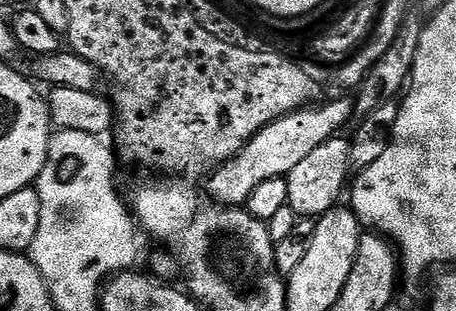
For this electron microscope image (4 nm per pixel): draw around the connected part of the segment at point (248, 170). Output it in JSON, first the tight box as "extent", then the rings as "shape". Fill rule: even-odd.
{"extent":[206,100,352,206],"shape":[[[331,100],[328,104],[322,104],[314,110],[291,112],[288,116],[273,121],[248,140],[247,145],[237,155],[218,165],[206,181],[212,198],[219,204],[227,204],[226,206],[246,205],[249,194],[253,194],[253,190],[257,190],[261,182],[269,182],[269,178],[286,178],[293,166],[298,166],[312,150],[317,150],[321,142],[336,139],[342,133],[339,131],[347,123],[352,123],[352,101]]]}

